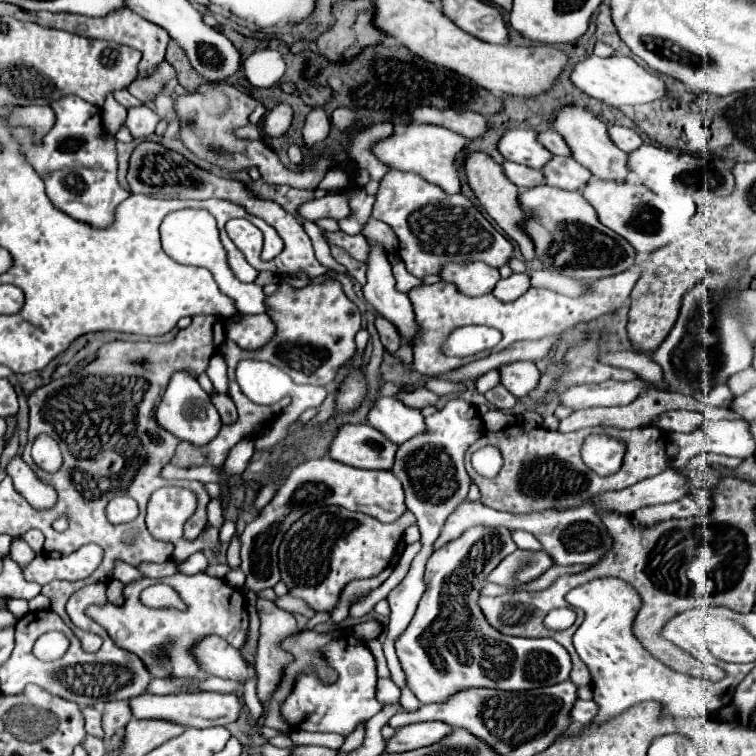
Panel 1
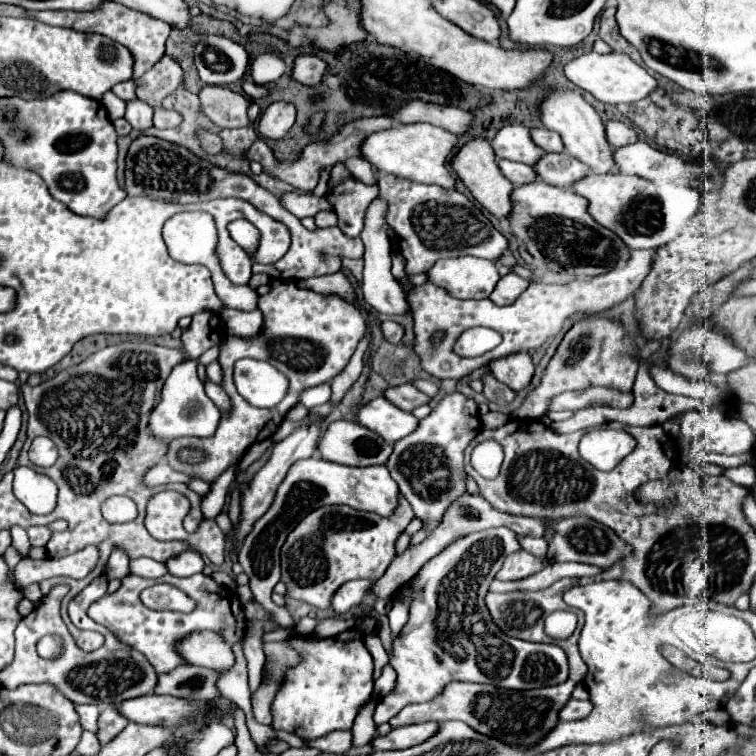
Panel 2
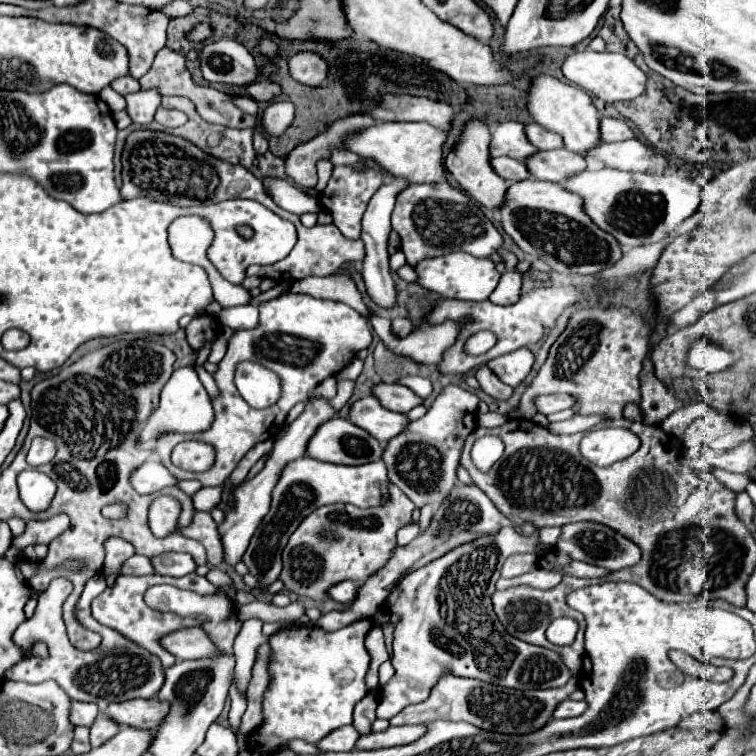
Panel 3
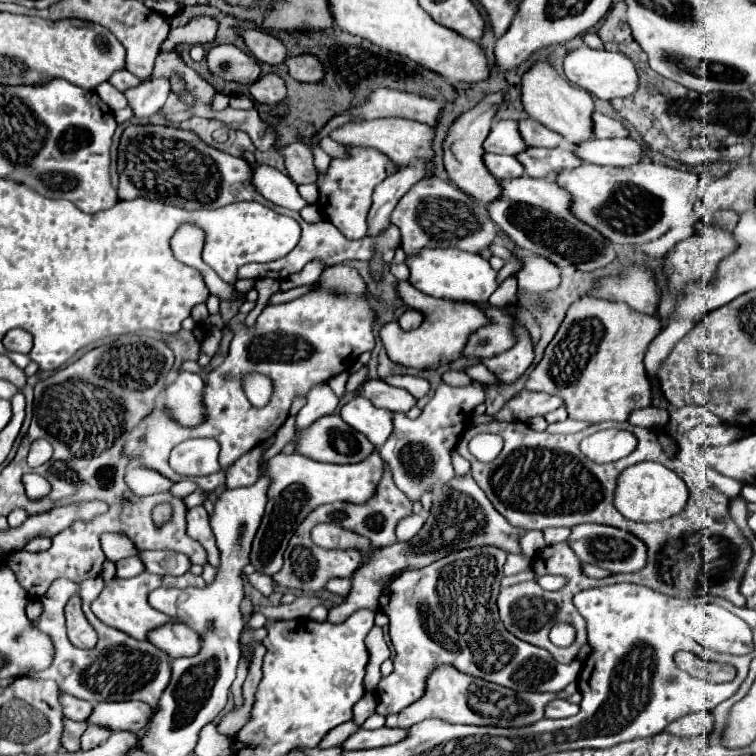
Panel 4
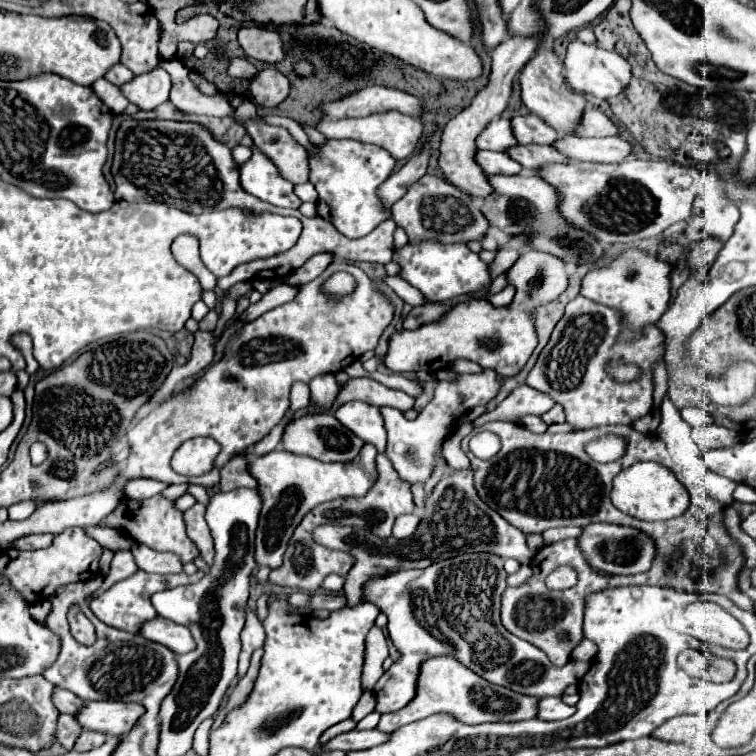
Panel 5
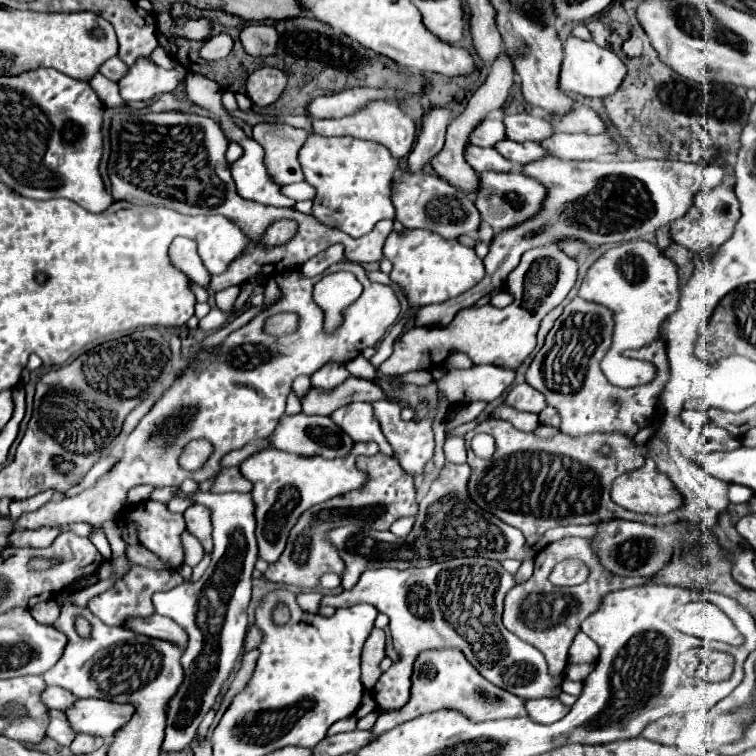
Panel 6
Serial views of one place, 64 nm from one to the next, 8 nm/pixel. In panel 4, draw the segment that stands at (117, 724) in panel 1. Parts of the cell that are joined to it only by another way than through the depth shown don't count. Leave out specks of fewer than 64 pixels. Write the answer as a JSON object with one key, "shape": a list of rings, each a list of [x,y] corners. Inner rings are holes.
{"shape":[[[88,726],[86,732],[80,738],[80,748],[82,750],[92,750],[98,744],[102,744],[106,738],[110,736],[110,732],[106,728],[96,728],[96,726]]]}

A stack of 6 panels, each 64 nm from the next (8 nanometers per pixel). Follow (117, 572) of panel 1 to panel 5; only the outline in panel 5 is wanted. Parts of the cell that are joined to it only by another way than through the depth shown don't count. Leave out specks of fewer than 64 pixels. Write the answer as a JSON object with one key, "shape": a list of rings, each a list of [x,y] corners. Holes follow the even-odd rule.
{"shape":[[[86,526],[84,532],[90,534],[94,540],[98,540],[102,546],[106,546],[106,548],[110,548],[110,550],[130,548],[130,544],[132,544],[132,538],[130,538],[126,532],[120,532],[120,530],[100,528],[100,526]]]}

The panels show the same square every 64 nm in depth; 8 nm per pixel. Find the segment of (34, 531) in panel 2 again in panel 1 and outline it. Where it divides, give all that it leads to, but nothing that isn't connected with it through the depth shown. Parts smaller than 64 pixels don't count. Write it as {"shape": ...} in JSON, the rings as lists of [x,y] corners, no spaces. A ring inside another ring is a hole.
{"shape":[[[26,532],[24,540],[32,546],[34,552],[42,552],[42,546],[44,546],[44,534],[42,532]]]}

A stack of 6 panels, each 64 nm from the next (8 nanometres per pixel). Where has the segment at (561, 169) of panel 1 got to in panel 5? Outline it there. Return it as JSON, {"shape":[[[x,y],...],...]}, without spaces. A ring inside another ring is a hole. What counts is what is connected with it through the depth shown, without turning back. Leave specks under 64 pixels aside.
{"shape":[[[516,144],[508,148],[506,154],[528,170],[536,170],[552,162],[566,162],[566,158],[560,152],[556,152],[554,146],[540,146],[540,144],[526,144],[526,146]]]}

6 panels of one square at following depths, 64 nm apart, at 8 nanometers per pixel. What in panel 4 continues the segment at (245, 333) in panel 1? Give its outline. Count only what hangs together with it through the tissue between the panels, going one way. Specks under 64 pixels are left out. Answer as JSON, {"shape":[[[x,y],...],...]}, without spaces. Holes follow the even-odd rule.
{"shape":[[[260,278],[255,281],[254,288],[258,291],[258,302],[254,306],[254,310],[248,314],[246,318],[246,326],[250,326],[256,316],[260,314],[263,308],[267,305],[267,302],[274,292],[278,291],[280,287],[280,281],[271,278]]]}

